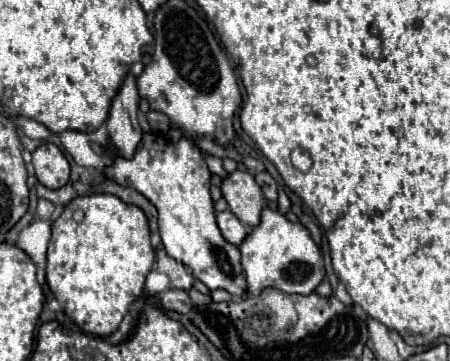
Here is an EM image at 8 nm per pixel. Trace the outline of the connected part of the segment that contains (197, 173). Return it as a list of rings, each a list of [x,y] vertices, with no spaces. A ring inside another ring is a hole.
[[[148,133],[132,159],[114,157],[112,167],[106,169],[106,177],[142,193],[158,209],[158,229],[166,253],[192,269],[192,275],[210,291],[224,289],[232,297],[248,293],[240,251],[236,245],[228,243],[218,229],[214,201],[208,191],[210,171],[200,149],[192,141],[182,137],[176,143],[166,143],[162,135]]]

